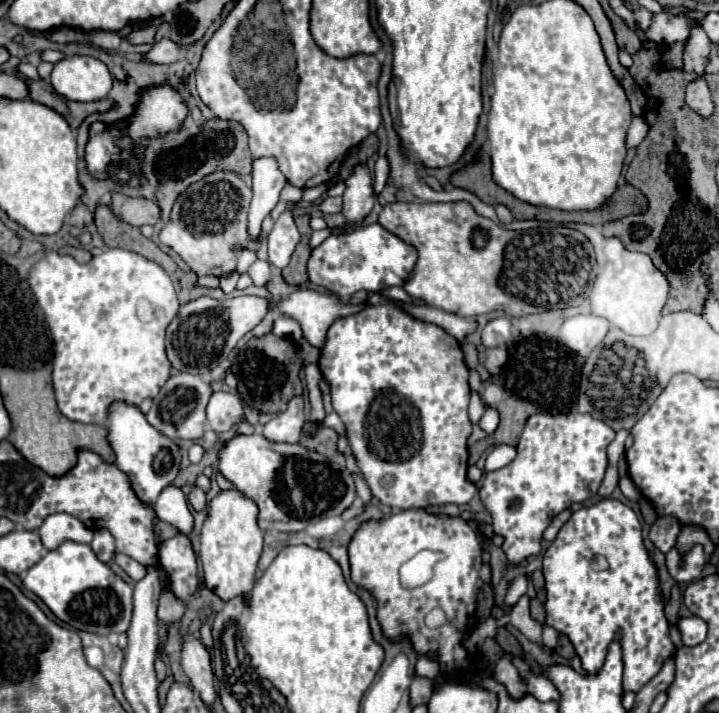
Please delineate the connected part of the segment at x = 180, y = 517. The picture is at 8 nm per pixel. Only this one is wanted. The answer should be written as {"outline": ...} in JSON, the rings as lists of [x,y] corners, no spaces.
{"outline":[[[167,486],[155,503],[155,513],[159,520],[173,524],[179,532],[187,534],[193,530],[193,516],[189,510],[187,496],[177,486]]]}

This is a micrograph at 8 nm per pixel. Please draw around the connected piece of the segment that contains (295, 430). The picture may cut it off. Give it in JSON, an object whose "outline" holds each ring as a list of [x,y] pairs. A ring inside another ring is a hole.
{"outline":[[[301,396],[289,400],[287,412],[277,414],[271,422],[265,424],[263,436],[275,442],[297,442],[301,436],[301,426],[305,424],[305,404]]]}

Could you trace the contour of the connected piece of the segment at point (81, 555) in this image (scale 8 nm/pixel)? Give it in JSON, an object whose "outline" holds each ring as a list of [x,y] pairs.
{"outline":[[[65,542],[57,550],[47,552],[33,568],[23,574],[23,586],[37,594],[47,608],[65,624],[107,636],[111,632],[127,632],[133,616],[133,588],[97,558],[89,544]]]}

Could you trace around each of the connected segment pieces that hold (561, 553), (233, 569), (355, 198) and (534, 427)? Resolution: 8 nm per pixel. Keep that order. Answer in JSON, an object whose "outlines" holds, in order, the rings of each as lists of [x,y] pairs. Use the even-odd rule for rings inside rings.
{"outlines":[[[[603,498],[601,502],[581,508],[573,512],[573,516],[563,524],[553,544],[545,550],[542,564],[547,590],[547,626],[553,626],[557,632],[565,634],[577,656],[581,658],[583,670],[587,674],[597,674],[605,664],[605,656],[611,642],[619,642],[623,650],[623,692],[637,692],[645,686],[663,664],[675,656],[675,646],[669,636],[669,622],[665,618],[665,600],[659,590],[659,574],[655,562],[649,558],[649,552],[643,544],[641,524],[637,514],[611,498]],[[601,554],[607,560],[607,568],[597,572],[593,570],[593,558]]],[[[237,490],[219,492],[219,496],[209,504],[207,518],[201,530],[201,564],[205,574],[205,586],[217,594],[223,602],[233,598],[249,600],[255,570],[263,548],[263,532],[257,526],[257,506],[249,498],[243,498]]],[[[357,164],[349,178],[345,180],[343,194],[343,216],[347,224],[361,224],[375,204],[373,178],[367,164]]],[[[533,414],[517,444],[517,458],[507,464],[501,470],[487,472],[481,482],[481,500],[485,508],[491,512],[493,518],[493,532],[503,538],[503,552],[507,554],[509,562],[519,564],[521,560],[529,558],[531,554],[541,552],[541,538],[545,528],[551,524],[551,520],[563,512],[565,508],[571,508],[575,502],[585,502],[597,494],[597,488],[605,476],[607,468],[607,454],[605,448],[615,438],[615,432],[605,424],[593,418],[591,414]]]]}

